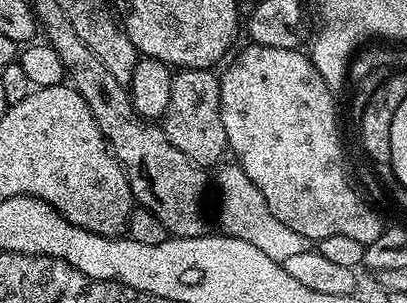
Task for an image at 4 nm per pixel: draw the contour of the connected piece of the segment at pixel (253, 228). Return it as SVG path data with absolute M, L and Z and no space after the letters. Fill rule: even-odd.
M230 161L219 166L218 171L218 223L219 228L228 229L228 234L240 241L254 243L268 257L283 261L297 256L299 253L311 250L312 241L300 233L293 232L287 225L282 224L264 201L264 193L252 185L248 173L239 167L237 162ZM227 166L227 167L226 167Z

